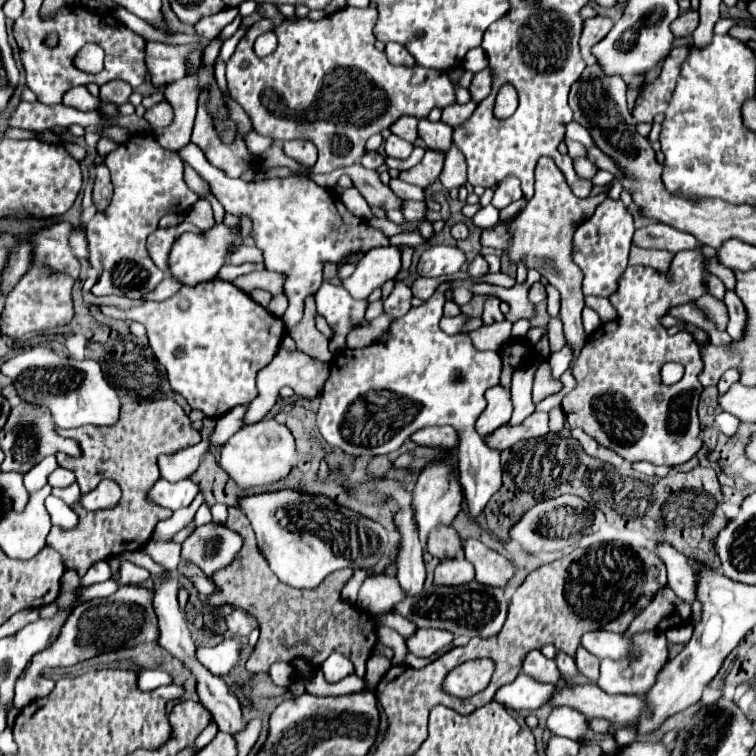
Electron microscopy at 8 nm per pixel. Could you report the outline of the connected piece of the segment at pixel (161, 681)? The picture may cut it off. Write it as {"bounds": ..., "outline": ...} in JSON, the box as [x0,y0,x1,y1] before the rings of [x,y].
{"bounds":[138,669,172,691],"outline":[[[156,669],[138,671],[138,687],[142,691],[152,691],[156,687],[170,685],[170,683],[172,683],[172,677],[166,671],[156,671]]]}

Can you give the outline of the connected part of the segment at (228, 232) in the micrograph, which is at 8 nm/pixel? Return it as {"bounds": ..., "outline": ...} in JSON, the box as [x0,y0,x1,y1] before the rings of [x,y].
{"bounds":[170,223,240,283],"outline":[[[216,223],[214,227],[200,233],[184,233],[170,251],[170,271],[182,283],[200,283],[210,281],[218,275],[220,267],[232,255],[234,239],[240,233],[240,227],[228,227],[226,223]]]}

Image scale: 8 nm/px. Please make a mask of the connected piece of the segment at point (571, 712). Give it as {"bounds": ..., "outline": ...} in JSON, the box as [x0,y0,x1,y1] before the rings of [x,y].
{"bounds":[546,707,592,739],"outline":[[[574,707],[554,709],[550,713],[546,725],[556,735],[562,735],[562,737],[568,737],[568,739],[582,739],[592,731],[590,723],[588,723],[588,717]]]}

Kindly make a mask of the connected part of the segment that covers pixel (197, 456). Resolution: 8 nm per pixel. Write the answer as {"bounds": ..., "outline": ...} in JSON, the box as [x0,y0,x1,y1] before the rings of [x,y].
{"bounds":[160,417,216,481],"outline":[[[204,417],[202,419],[202,429],[200,429],[202,431],[202,441],[198,445],[186,447],[184,451],[178,451],[174,455],[166,455],[166,457],[162,455],[160,457],[160,471],[162,471],[164,479],[180,481],[184,477],[190,477],[198,469],[202,455],[210,447],[210,437],[214,433],[214,423],[216,423],[216,419]]]}

